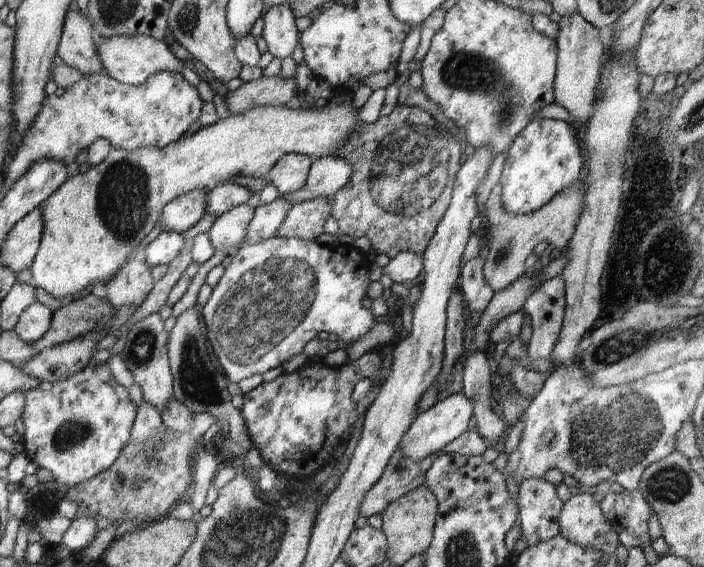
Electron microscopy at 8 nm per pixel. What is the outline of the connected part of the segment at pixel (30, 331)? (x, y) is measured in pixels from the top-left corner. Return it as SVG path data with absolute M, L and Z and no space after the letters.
M35 303L20 316L15 327L15 332L21 340L26 343L34 343L41 340L41 337L51 328L53 311L49 306Z

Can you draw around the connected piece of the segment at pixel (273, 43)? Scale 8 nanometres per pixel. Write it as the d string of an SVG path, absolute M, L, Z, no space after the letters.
M287 3L275 5L266 12L262 38L273 57L290 57L299 44L300 36L296 18Z

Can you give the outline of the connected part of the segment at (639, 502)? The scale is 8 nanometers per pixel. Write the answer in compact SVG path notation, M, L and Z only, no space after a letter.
M638 490L608 493L599 504L606 521L612 526L623 548L644 547L651 541L648 534L650 508Z

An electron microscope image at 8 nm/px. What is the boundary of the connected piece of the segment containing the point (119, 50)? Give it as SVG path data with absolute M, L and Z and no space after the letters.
M148 36L95 38L100 61L105 72L115 80L126 85L144 84L150 76L160 72L182 75L184 64L172 54L164 41Z

